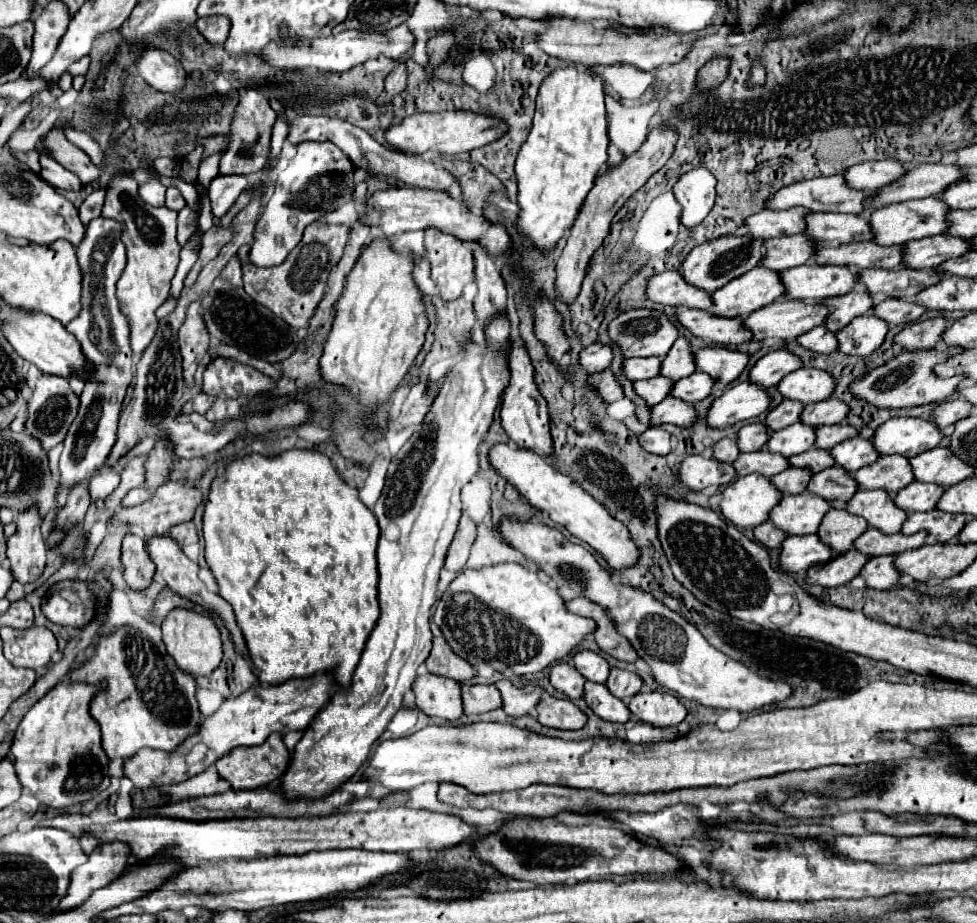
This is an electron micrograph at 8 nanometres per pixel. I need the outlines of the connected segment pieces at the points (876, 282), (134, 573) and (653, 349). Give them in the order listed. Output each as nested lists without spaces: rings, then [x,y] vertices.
[[[862,269],[856,275],[858,283],[864,285],[870,295],[882,293],[896,299],[912,299],[922,287],[930,287],[944,279],[944,275],[934,275],[934,269],[916,271],[916,269]]]
[[[124,537],[122,539],[122,557],[124,581],[132,589],[144,589],[154,577],[156,565],[146,551],[146,541],[142,537]]]
[[[630,309],[614,317],[608,325],[608,335],[614,345],[618,345],[624,357],[664,357],[670,351],[674,339],[678,339],[676,327],[670,319],[654,309]]]

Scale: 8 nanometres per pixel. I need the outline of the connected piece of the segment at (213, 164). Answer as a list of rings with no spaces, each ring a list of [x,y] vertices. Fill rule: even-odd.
[[[214,153],[210,155],[210,159],[204,159],[204,163],[200,165],[198,170],[198,183],[202,183],[204,188],[209,187],[210,182],[218,175],[218,163],[220,163],[220,157],[224,153]]]

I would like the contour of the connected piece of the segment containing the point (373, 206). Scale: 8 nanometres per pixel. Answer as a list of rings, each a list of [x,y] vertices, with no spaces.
[[[390,187],[384,191],[376,191],[366,199],[364,215],[360,215],[360,221],[368,227],[378,227],[386,237],[402,231],[436,227],[444,233],[456,235],[466,243],[482,241],[482,247],[486,247],[486,251],[490,251],[492,257],[506,257],[510,249],[510,235],[504,229],[504,225],[494,225],[486,221],[482,215],[470,211],[466,203],[458,203],[458,199],[446,195],[446,191],[418,191],[416,187]]]

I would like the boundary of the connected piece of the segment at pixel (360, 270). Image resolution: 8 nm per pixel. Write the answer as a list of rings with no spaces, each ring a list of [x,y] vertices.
[[[378,237],[362,251],[358,263],[348,275],[346,291],[336,301],[336,317],[334,317],[334,325],[328,335],[328,341],[324,345],[320,371],[322,371],[322,377],[330,383],[356,387],[358,401],[362,405],[384,403],[386,399],[390,399],[394,389],[404,379],[408,367],[414,363],[418,351],[422,349],[424,333],[428,329],[428,317],[424,313],[420,289],[412,279],[412,269],[414,269],[412,257],[406,257],[394,251],[392,243],[386,237]]]

